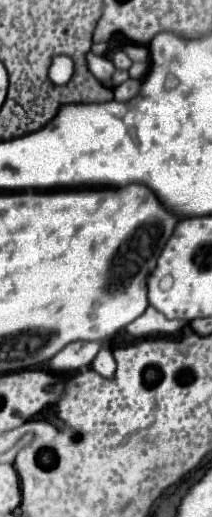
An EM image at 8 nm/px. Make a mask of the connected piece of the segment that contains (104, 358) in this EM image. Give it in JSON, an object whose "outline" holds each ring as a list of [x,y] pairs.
{"outline":[[[104,345],[102,351],[100,351],[100,355],[96,355],[92,367],[94,367],[94,371],[98,371],[98,373],[100,373],[102,377],[106,377],[106,379],[112,379],[112,377],[114,377],[116,361],[114,360],[112,350],[110,350],[108,345]]]}

